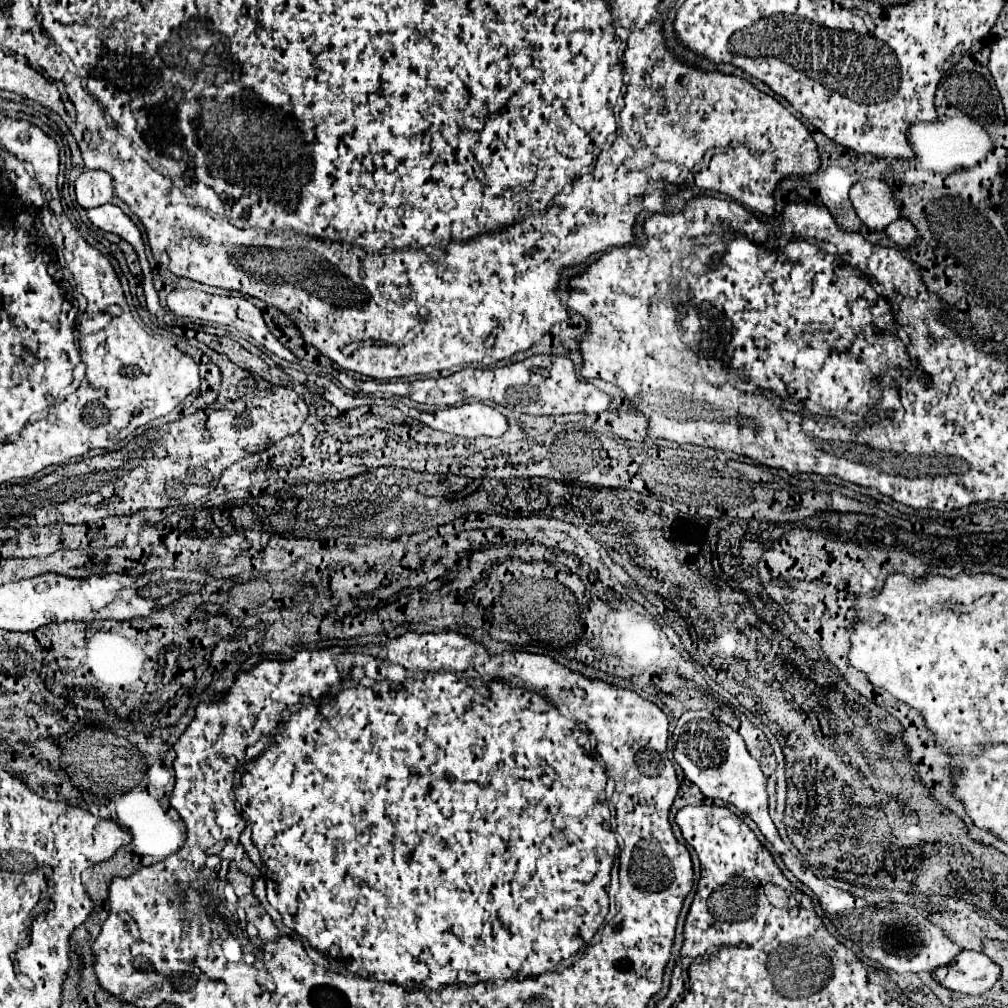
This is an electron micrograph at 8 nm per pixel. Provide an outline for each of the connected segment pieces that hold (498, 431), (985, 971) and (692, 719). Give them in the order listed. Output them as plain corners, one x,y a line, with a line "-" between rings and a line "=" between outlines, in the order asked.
471,402
429,414
427,426
465,438
479,438
501,436
507,430
507,420
497,408
481,402
=
961,950
949,964
935,968
933,978
949,990
979,996
997,982
999,972
999,966
985,954
=
707,710
685,712
675,730
675,762
683,768
687,780
691,780
707,798
723,800
735,808
739,808
745,816
749,816
761,830
761,834
773,844
773,848
781,856
791,856
789,848
781,840
775,824
769,818
767,810
767,778
763,776
757,760
747,752
743,738
733,732
727,724
719,722

